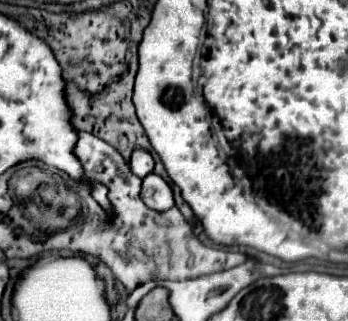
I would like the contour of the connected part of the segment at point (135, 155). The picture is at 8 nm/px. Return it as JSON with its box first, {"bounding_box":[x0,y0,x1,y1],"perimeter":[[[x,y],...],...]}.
{"bounding_box":[130,150,154,178],"perimeter":[[[134,150],[132,152],[132,158],[130,158],[130,170],[132,174],[136,174],[138,178],[144,178],[148,176],[152,170],[154,170],[154,160],[148,152],[144,150]]]}

